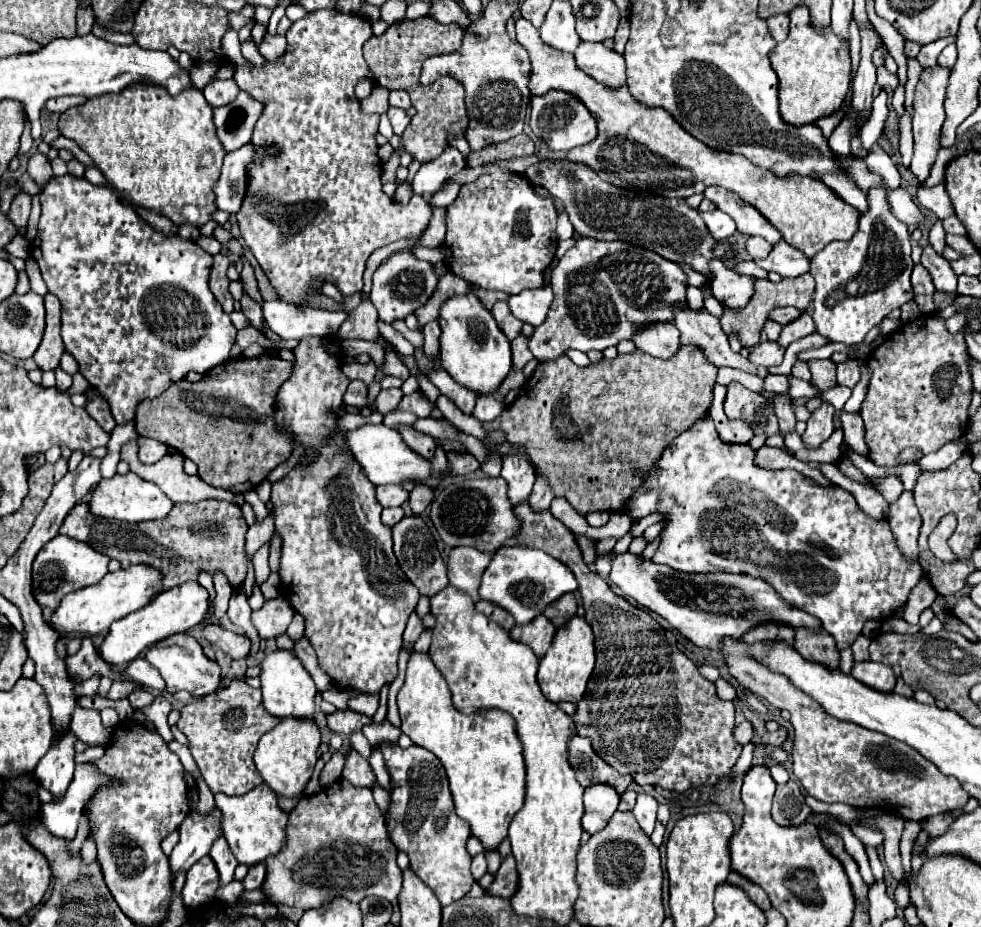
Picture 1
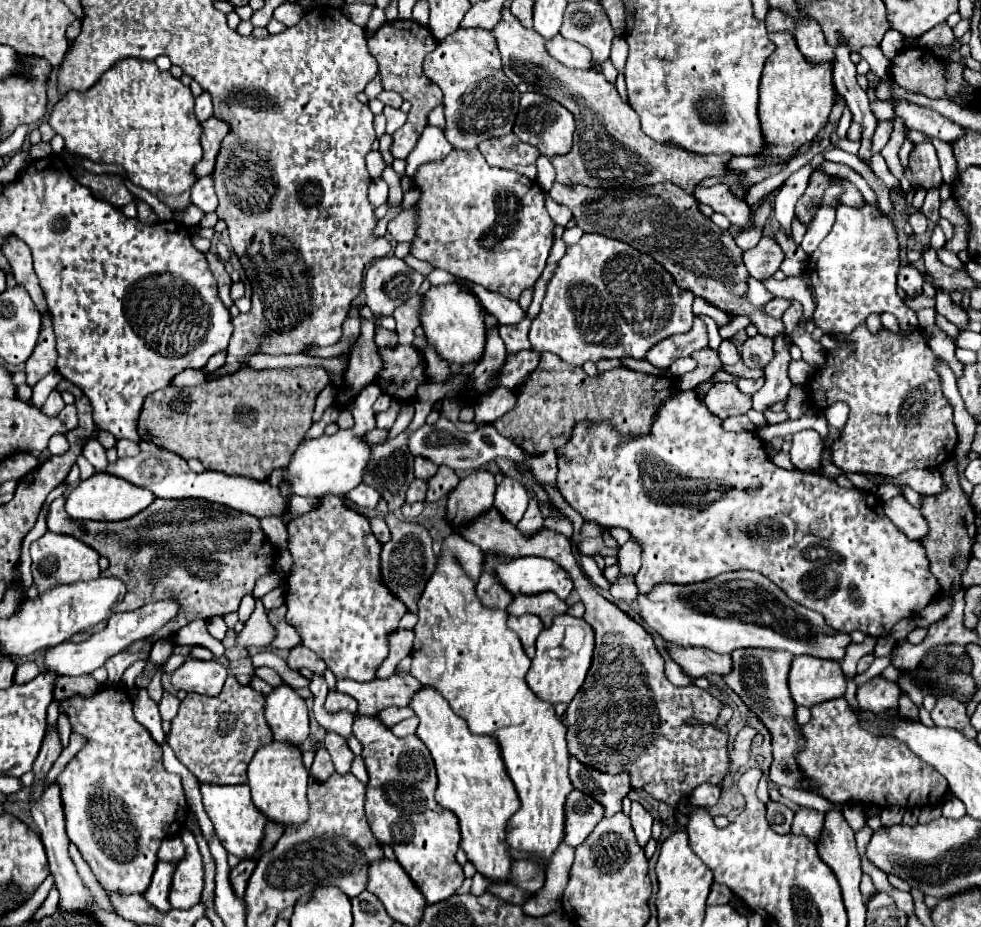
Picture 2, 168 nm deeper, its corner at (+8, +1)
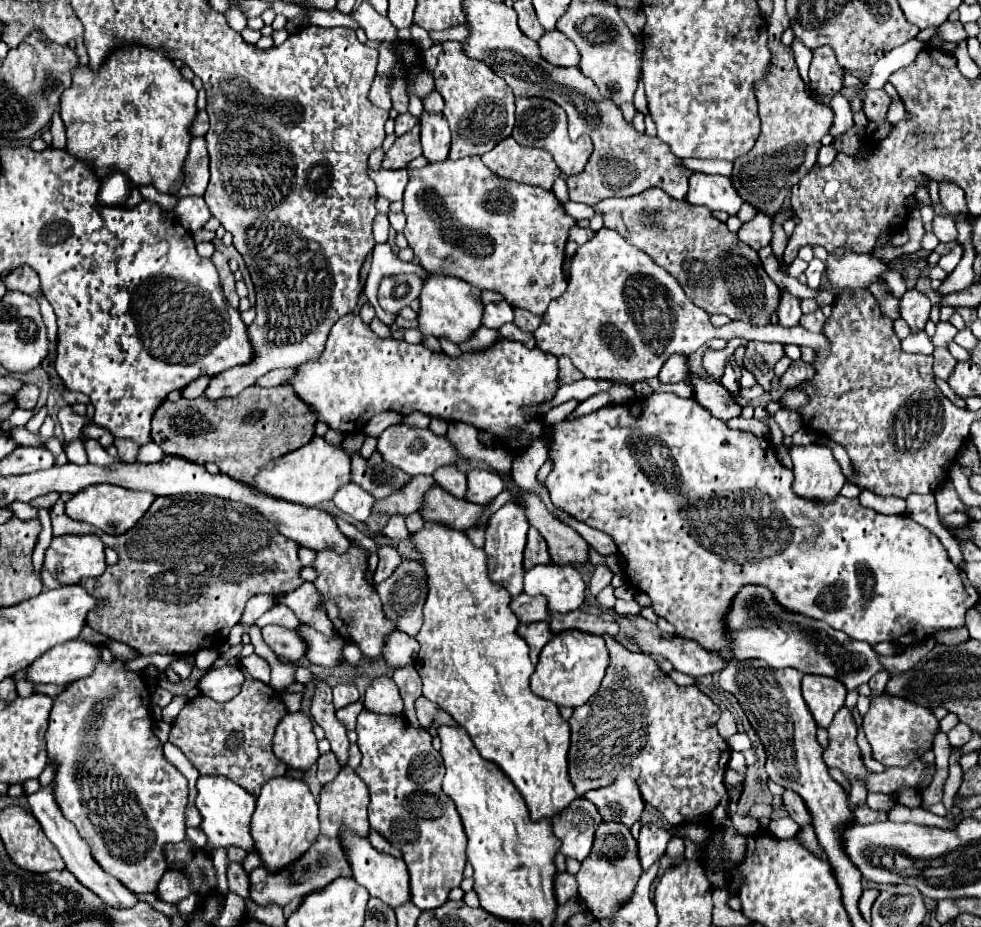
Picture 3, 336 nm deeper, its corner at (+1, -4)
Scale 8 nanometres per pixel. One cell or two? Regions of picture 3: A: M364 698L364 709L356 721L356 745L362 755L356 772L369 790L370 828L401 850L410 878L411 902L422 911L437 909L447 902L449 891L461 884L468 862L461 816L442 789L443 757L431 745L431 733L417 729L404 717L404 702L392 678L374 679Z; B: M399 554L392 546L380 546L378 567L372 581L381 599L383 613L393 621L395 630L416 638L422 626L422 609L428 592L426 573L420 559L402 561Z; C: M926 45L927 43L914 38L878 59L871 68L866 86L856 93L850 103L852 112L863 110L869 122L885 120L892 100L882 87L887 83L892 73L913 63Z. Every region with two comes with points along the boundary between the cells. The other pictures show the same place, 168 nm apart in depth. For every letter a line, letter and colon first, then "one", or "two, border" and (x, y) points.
A: two, border (364, 708), (381, 714), (403, 714)
B: two, border (402, 561), (391, 574), (375, 585)
C: two, border (881, 89), (867, 90), (860, 97), (862, 109)

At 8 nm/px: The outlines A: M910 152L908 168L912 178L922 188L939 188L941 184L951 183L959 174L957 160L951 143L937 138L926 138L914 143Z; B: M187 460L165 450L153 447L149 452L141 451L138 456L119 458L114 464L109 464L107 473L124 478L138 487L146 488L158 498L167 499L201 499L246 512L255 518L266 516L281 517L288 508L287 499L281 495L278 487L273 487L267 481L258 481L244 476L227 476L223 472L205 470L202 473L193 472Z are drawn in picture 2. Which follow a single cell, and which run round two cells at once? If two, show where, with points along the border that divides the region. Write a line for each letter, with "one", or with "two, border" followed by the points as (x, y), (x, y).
A: two, border (929, 138), (938, 155), (938, 163), (943, 181)
B: one

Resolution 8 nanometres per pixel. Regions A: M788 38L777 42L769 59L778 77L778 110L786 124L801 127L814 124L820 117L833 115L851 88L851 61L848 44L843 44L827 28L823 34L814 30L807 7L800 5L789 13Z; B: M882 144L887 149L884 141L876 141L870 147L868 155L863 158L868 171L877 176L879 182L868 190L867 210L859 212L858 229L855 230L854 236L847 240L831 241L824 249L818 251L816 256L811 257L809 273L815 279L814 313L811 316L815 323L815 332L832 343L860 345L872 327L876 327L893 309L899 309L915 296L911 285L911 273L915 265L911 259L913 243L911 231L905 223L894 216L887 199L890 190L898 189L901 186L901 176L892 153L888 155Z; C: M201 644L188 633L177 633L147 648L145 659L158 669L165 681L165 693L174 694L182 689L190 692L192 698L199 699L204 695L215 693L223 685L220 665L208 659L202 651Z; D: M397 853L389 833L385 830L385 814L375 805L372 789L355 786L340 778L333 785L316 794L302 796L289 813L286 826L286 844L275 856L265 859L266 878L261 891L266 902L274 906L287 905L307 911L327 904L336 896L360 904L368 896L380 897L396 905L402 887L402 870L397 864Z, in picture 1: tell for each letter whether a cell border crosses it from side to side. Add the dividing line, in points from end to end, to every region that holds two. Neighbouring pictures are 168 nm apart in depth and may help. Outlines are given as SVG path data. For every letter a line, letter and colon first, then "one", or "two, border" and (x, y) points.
A: one
B: one
C: one
D: one

